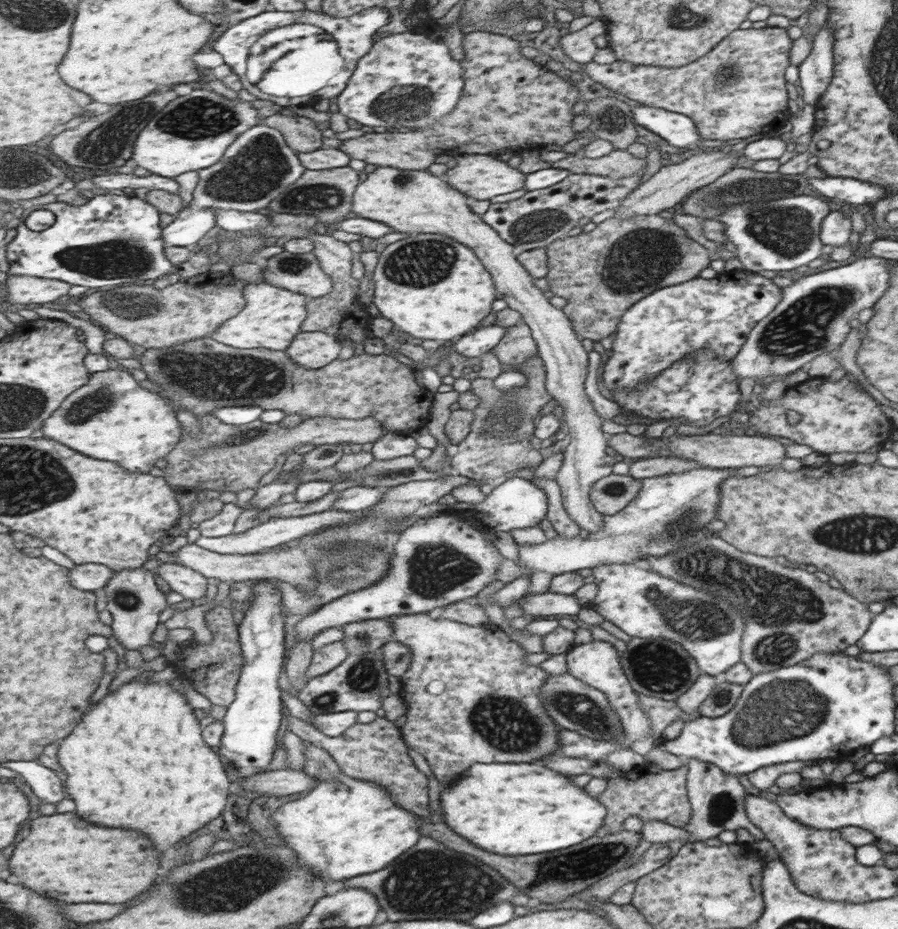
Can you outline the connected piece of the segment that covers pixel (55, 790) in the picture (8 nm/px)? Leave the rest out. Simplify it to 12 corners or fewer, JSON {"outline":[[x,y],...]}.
{"outline":[[35,761],[4,765],[15,770],[42,802],[65,800],[55,770]]}

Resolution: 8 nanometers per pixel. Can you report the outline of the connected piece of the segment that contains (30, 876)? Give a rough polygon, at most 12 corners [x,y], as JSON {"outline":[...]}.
{"outline":[[75,814],[32,820],[11,870],[65,902],[157,880],[149,836]]}

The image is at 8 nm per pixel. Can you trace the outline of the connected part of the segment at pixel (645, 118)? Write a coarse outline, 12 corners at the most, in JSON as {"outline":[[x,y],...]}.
{"outline":[[633,102],[633,123],[671,146],[702,150],[687,116]]}

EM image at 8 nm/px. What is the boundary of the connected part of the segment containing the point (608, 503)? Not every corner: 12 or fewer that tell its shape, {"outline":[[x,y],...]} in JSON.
{"outline":[[629,475],[598,481],[592,504],[601,515],[619,512],[641,483]]}

